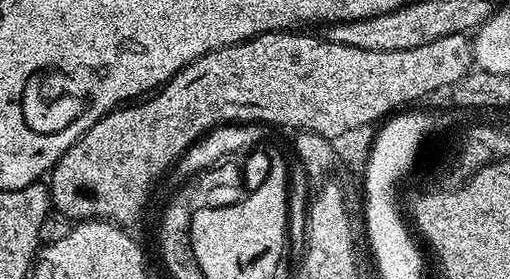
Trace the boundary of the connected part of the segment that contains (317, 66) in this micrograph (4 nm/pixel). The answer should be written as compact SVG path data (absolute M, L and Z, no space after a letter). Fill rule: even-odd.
M273 32L261 34L247 42L239 42L233 46L224 46L220 50L210 52L202 56L196 62L191 62L186 68L182 68L169 82L159 87L147 100L137 101L135 104L125 104L115 110L109 110L103 118L99 118L94 125L86 131L82 137L70 147L66 153L57 160L56 165L50 171L52 186L50 185L50 202L55 213L64 214L71 220L111 220L117 224L129 224L144 210L148 202L148 189L152 182L160 182L161 179L172 170L177 159L181 158L185 150L199 141L208 131L217 126L225 126L228 123L261 123L276 126L289 126L292 132L308 131L317 133L318 136L332 139L349 131L350 128L357 128L363 125L379 123L385 116L399 111L405 104L416 104L419 98L440 90L443 86L452 88L464 75L473 69L472 42L463 34L454 36L442 36L430 44L422 44L422 48L406 48L405 50L387 50L386 52L370 52L366 48L350 48L350 44L334 44L329 42L327 37L315 38L312 32Z

